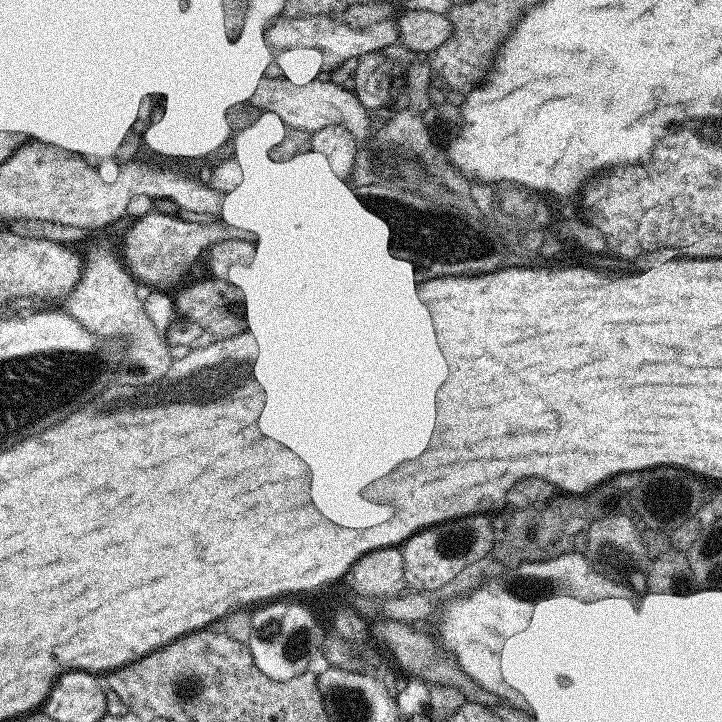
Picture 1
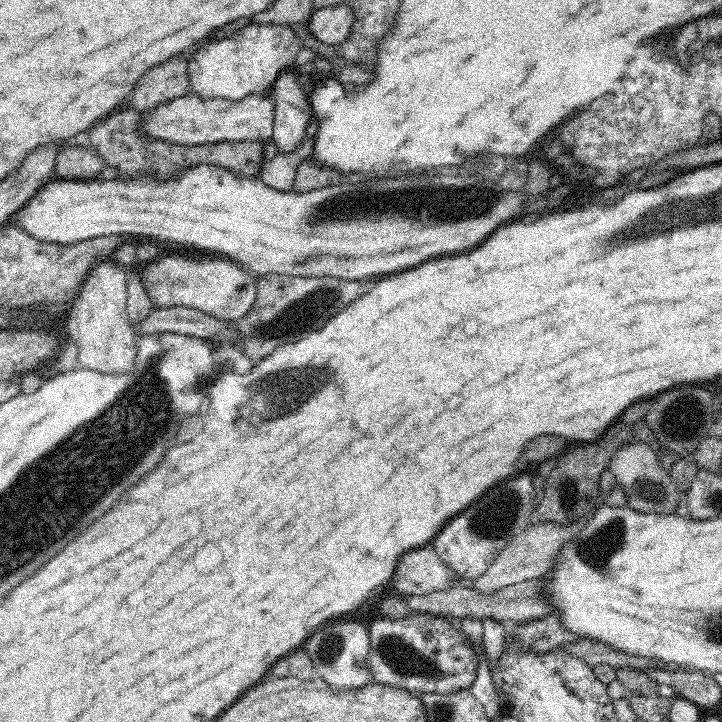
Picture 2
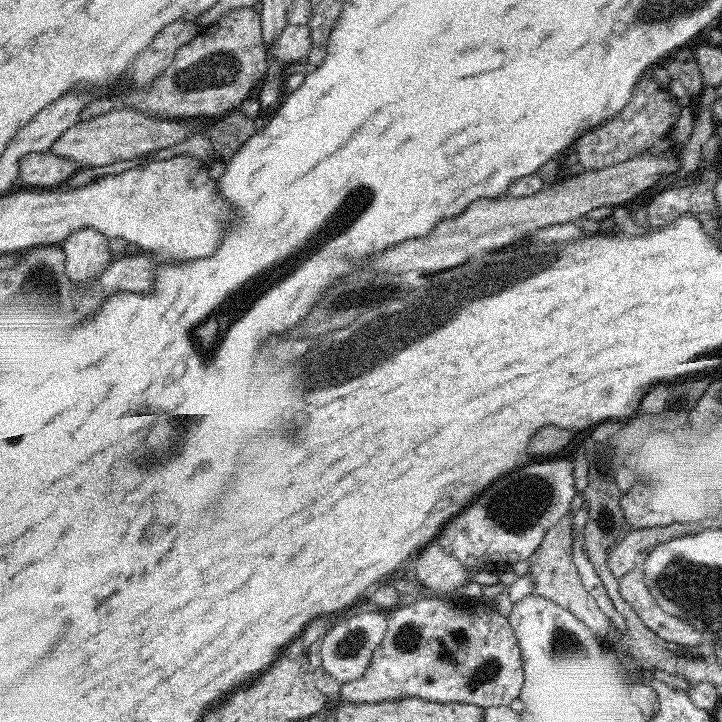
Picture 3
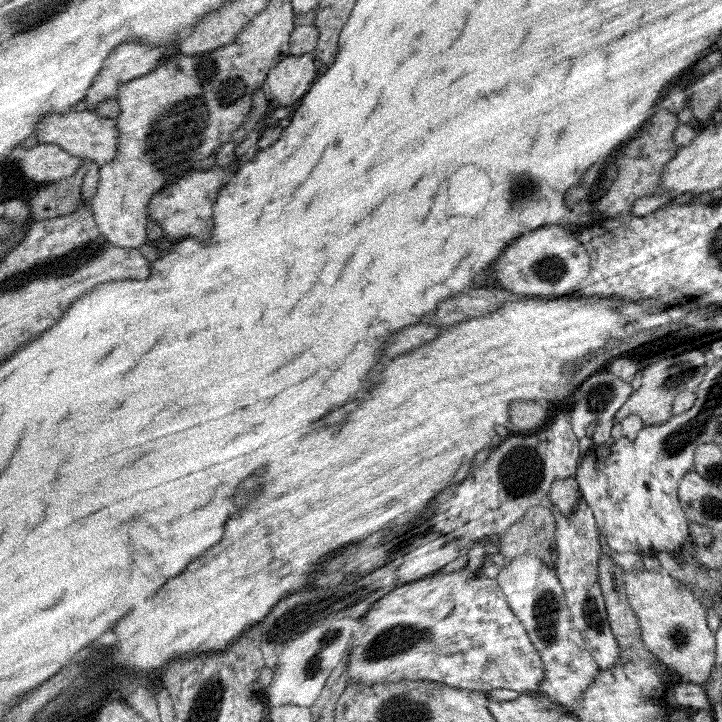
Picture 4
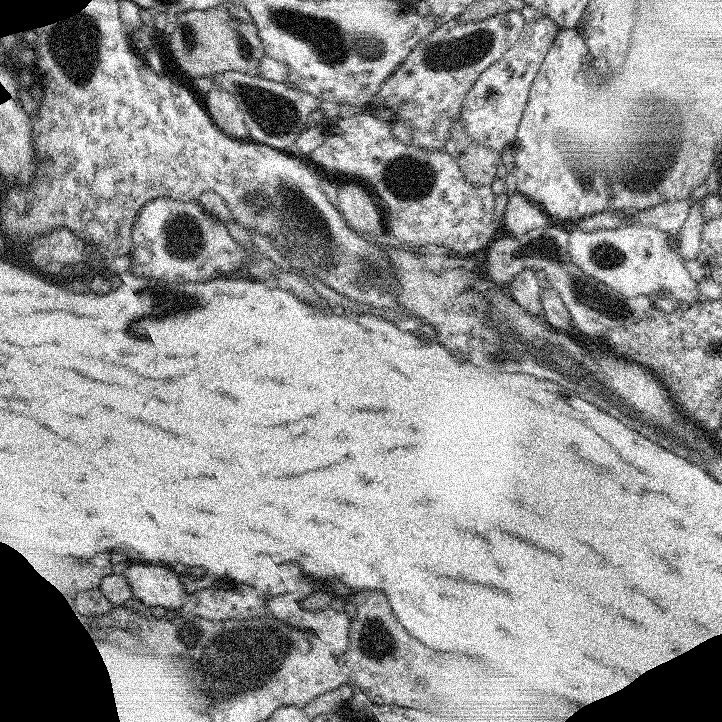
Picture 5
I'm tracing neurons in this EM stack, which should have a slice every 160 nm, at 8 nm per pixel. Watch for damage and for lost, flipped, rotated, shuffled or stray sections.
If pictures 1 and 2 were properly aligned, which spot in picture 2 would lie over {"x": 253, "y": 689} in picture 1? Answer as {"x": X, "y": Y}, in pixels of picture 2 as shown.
{"x": 334, "y": 718}

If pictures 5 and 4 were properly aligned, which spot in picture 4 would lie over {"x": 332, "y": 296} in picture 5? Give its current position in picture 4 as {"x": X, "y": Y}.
{"x": 433, "y": 355}

